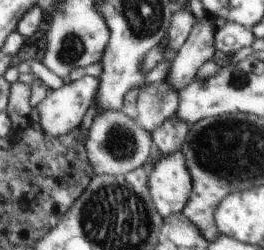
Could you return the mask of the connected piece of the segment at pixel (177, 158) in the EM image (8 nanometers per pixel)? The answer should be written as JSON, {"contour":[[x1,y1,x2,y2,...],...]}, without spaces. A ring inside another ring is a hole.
{"contour":[[181,151,173,152,162,156,155,163,151,164,153,170,149,172,147,178,147,188,149,188,153,206,162,218,182,213,189,196,191,196,191,176,187,170,186,160]]}

